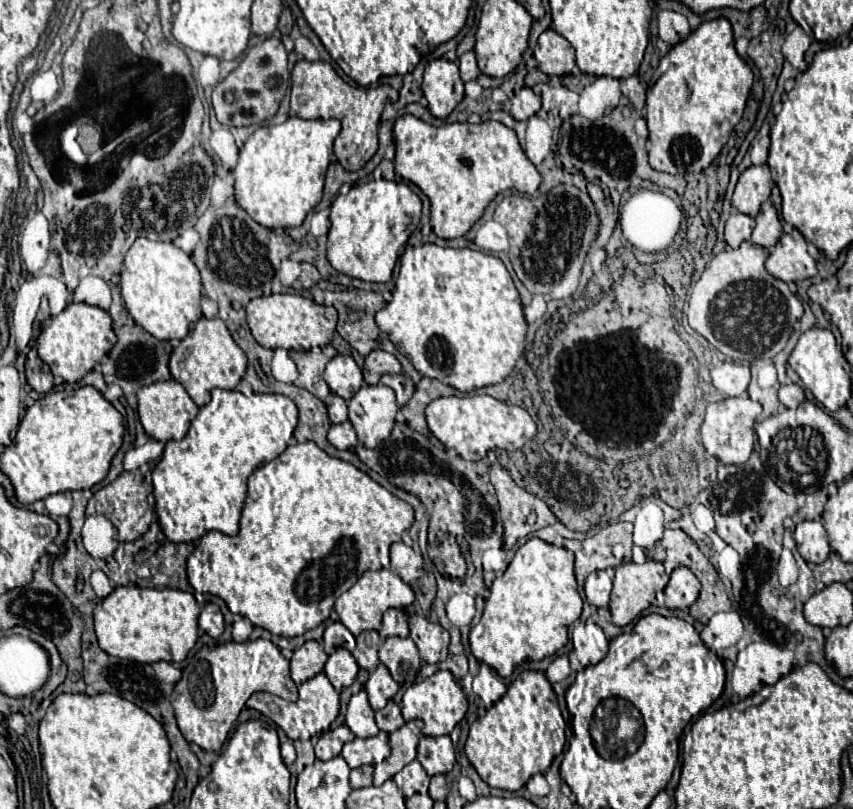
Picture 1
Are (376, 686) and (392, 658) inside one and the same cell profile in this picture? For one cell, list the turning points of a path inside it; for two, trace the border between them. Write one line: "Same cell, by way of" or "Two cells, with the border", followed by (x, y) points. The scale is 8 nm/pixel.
Two cells, with the border (380, 663), (387, 667), (389, 674), (391, 674), (393, 680), (400, 687)

